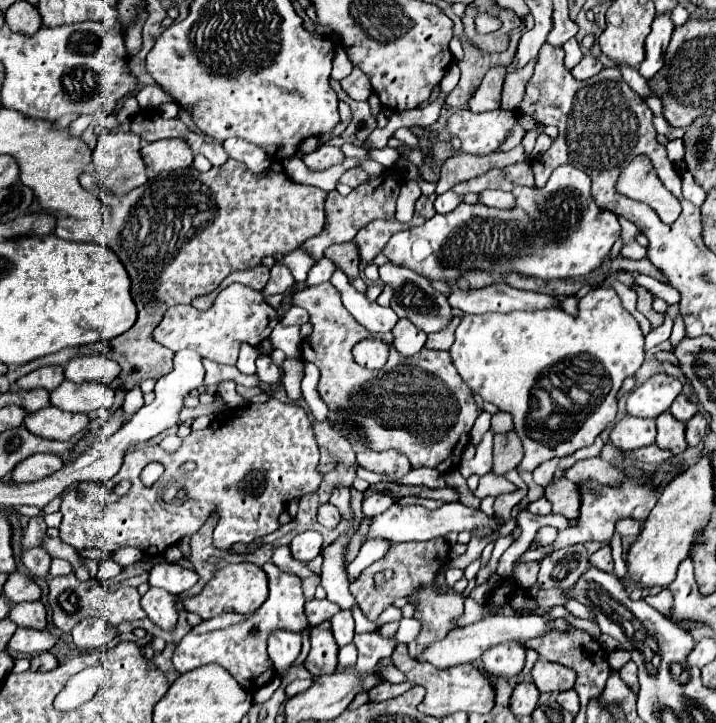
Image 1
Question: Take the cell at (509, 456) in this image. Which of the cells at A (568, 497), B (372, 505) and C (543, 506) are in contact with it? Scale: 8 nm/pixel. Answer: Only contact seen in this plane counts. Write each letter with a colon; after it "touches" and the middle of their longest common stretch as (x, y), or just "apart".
A: apart
B: apart
C: apart

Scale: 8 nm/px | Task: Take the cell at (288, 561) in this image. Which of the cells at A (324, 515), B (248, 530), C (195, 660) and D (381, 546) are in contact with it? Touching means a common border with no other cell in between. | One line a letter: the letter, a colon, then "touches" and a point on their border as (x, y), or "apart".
A: apart
B: apart
C: touches (286, 570)
D: apart

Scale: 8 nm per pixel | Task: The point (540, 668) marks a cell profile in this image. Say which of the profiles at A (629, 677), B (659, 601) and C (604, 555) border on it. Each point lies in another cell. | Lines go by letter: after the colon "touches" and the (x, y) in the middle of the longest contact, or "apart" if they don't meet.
A: apart
B: apart
C: apart

